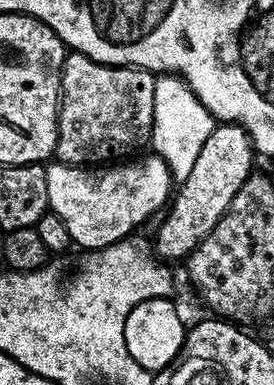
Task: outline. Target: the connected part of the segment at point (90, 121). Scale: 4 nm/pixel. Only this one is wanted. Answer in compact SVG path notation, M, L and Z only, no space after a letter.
M69 53L64 59L64 69L60 71L60 115L55 161L64 162L67 166L92 168L97 164L127 159L137 153L135 150L139 146L147 147L152 137L155 83L156 78L151 70L130 66L107 66L86 57L85 54Z

